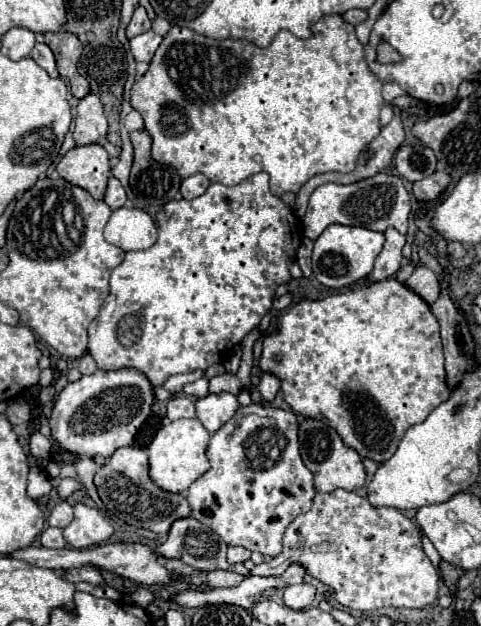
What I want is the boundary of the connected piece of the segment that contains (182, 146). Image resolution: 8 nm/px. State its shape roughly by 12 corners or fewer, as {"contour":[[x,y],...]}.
{"contour":[[323,16],[267,48],[173,26],[153,160],[275,196],[353,172],[383,84]]}

